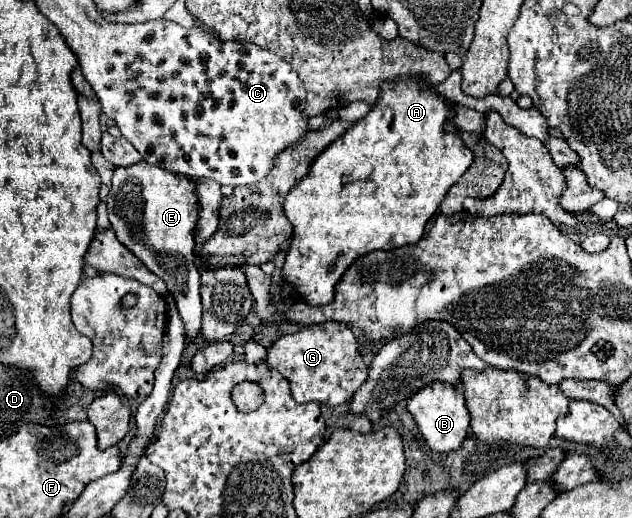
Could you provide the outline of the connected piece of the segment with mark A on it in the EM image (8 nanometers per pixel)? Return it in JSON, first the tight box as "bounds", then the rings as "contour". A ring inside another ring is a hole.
{"bounds":[282,79,472,305],"contour":[[[400,79],[396,83],[384,83],[382,85],[380,99],[374,103],[372,111],[366,117],[362,117],[358,123],[354,123],[332,145],[328,145],[322,151],[322,155],[318,155],[316,161],[312,163],[310,173],[286,197],[284,213],[286,213],[288,221],[292,223],[292,243],[290,243],[290,249],[286,253],[284,267],[282,267],[282,281],[284,281],[282,297],[298,297],[298,299],[302,299],[308,305],[332,303],[334,301],[334,293],[336,293],[336,285],[340,283],[344,271],[354,263],[354,259],[358,259],[358,257],[362,257],[362,255],[366,255],[370,251],[378,251],[378,249],[396,249],[396,247],[402,247],[402,245],[414,245],[414,243],[418,243],[422,239],[428,219],[434,213],[438,213],[438,207],[440,207],[444,195],[448,193],[448,189],[454,183],[458,183],[458,179],[470,167],[470,161],[472,161],[472,151],[464,147],[460,135],[456,131],[452,131],[452,129],[446,129],[450,125],[450,117],[452,115],[454,115],[454,105],[448,103],[446,99],[442,99],[440,95],[436,95],[432,85],[428,85],[426,81],[418,81],[418,79],[404,79],[402,81]]]}

